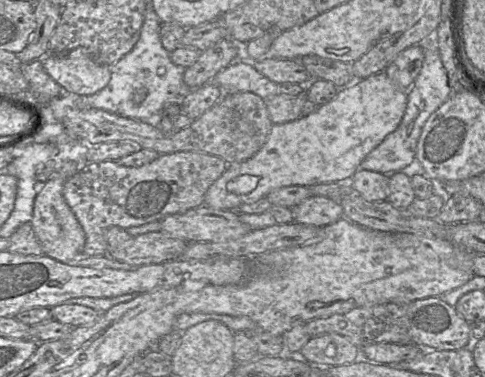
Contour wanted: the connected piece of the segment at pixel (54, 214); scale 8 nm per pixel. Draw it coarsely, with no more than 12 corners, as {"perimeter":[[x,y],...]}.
{"perimeter":[[54,174],[31,225],[44,254],[63,264],[83,252],[83,228]]}

